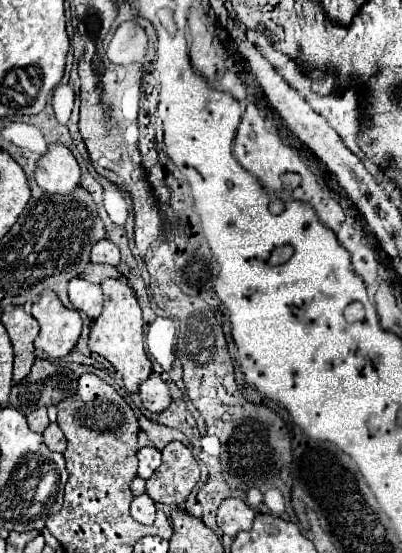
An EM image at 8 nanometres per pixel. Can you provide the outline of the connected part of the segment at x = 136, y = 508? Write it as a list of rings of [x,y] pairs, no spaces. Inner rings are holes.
[[[140,495],[134,497],[132,505],[130,505],[130,515],[142,523],[142,525],[152,525],[154,523],[154,515],[156,515],[156,507],[154,501],[148,495]]]

